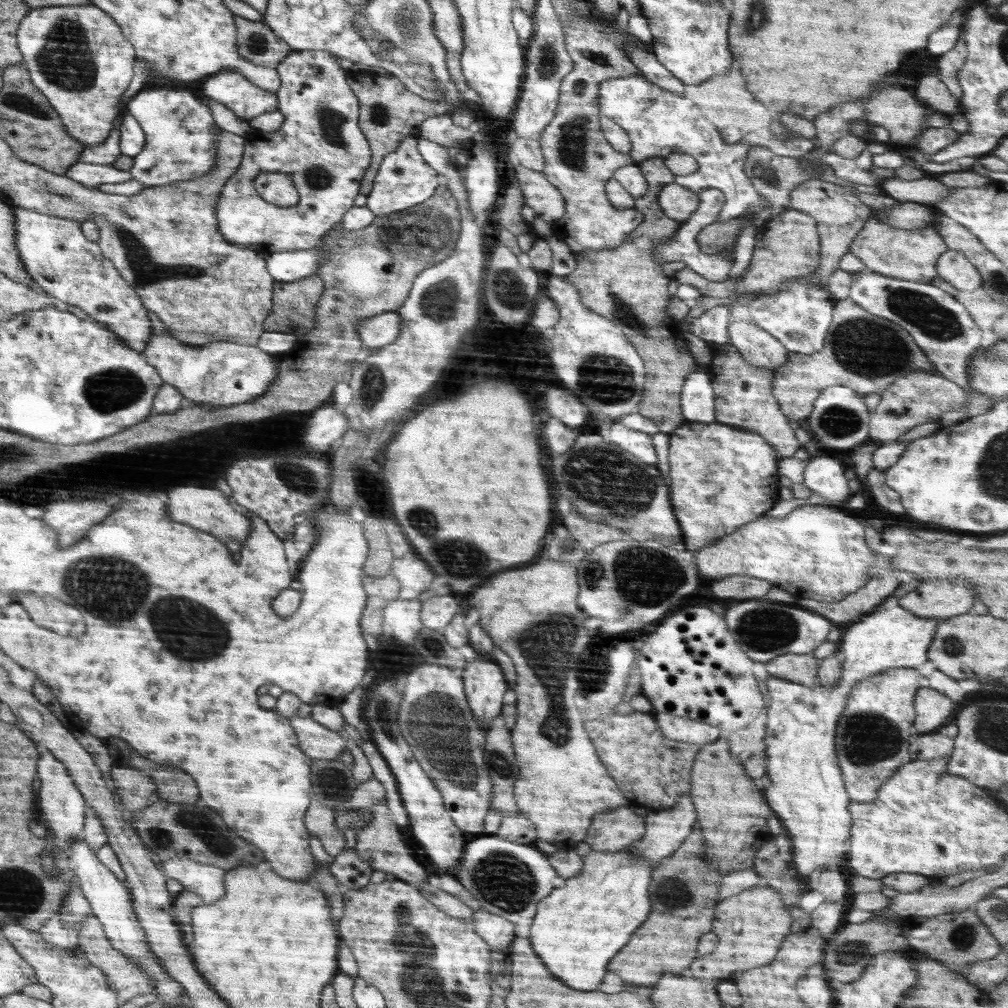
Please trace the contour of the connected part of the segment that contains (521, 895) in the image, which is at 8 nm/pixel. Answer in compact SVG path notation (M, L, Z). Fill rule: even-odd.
M482 834L469 840L458 866L451 870L452 875L476 898L482 909L527 929L535 917L537 904L564 883L550 864L547 853L533 843L518 844L498 835Z

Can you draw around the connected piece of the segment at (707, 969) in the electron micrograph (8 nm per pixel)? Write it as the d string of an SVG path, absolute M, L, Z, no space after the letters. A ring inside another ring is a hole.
M765 882L718 902L712 923L712 931L718 937L717 945L708 956L692 961L690 970L694 978L716 987L718 980L731 978L730 974L737 970L743 972L768 964L776 956L784 937L791 932L791 910Z

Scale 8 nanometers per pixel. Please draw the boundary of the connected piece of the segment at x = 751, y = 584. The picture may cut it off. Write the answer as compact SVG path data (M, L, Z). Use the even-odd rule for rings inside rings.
M732 574L721 577L712 585L712 592L720 599L748 601L764 598L772 588L770 582L748 575Z

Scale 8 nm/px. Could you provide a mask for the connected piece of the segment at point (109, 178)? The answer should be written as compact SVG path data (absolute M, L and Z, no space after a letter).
M80 161L74 163L65 175L91 189L97 189L102 183L118 184L131 179L129 171L118 170L113 165L88 164Z

